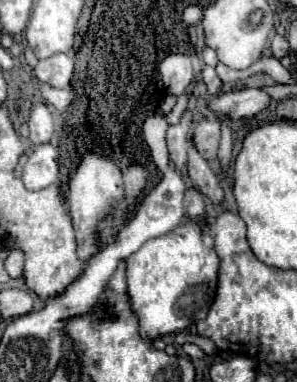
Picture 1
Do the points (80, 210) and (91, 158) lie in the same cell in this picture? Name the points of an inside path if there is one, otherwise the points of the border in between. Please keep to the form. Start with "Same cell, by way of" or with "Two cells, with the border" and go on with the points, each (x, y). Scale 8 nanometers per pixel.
Same cell, by way of (90, 185)

